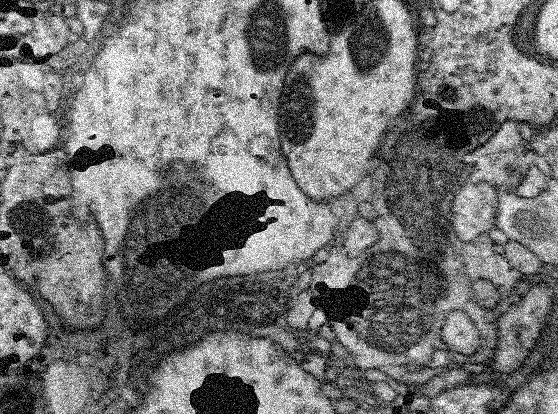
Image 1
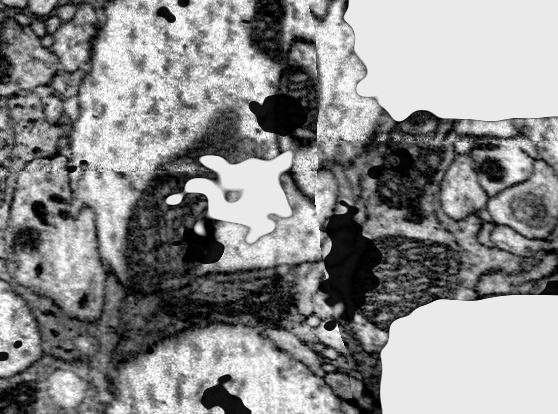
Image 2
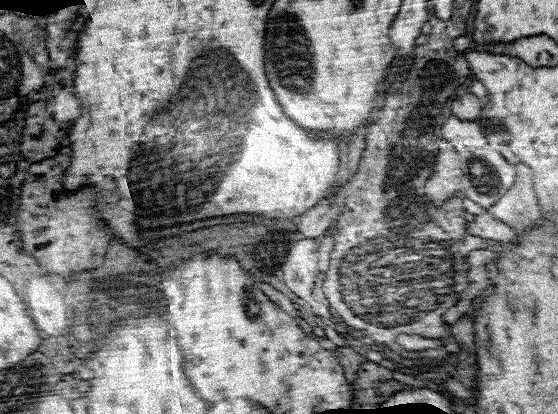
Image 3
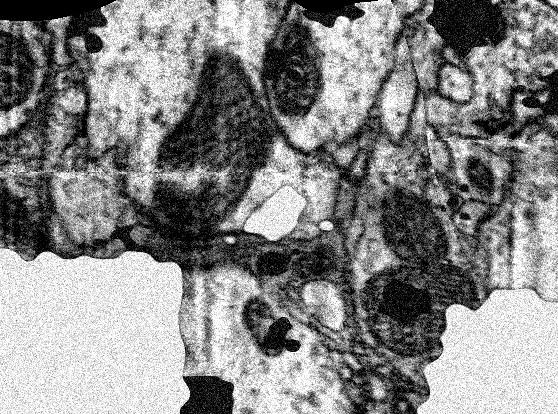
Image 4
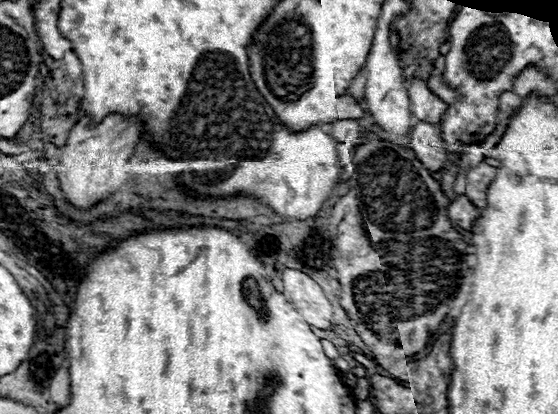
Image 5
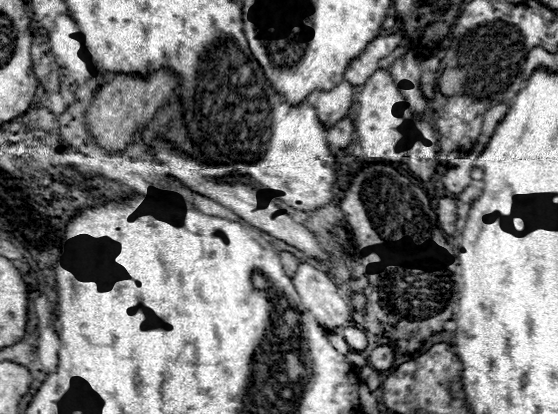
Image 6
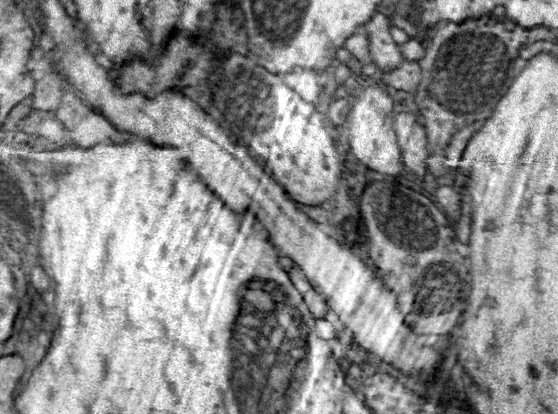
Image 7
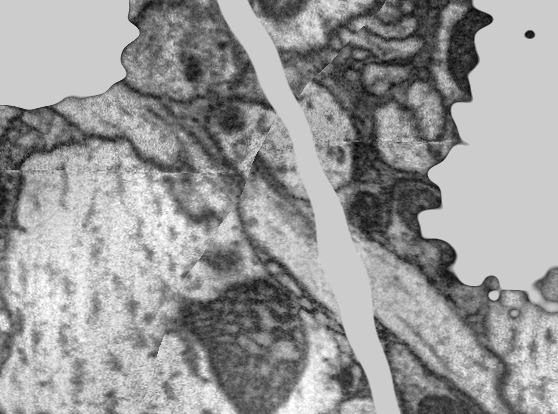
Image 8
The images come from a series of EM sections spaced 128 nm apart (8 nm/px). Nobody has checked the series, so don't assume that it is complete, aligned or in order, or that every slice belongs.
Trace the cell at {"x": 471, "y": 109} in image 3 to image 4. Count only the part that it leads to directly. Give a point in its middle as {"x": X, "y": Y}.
{"x": 454, "y": 84}

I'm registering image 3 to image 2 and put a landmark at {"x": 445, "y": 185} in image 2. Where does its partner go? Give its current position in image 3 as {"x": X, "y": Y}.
{"x": 441, "y": 187}

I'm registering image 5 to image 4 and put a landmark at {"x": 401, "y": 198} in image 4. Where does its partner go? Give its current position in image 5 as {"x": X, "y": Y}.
{"x": 394, "y": 167}

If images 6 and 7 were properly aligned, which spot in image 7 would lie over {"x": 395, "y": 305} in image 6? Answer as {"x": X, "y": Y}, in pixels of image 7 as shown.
{"x": 398, "y": 305}

